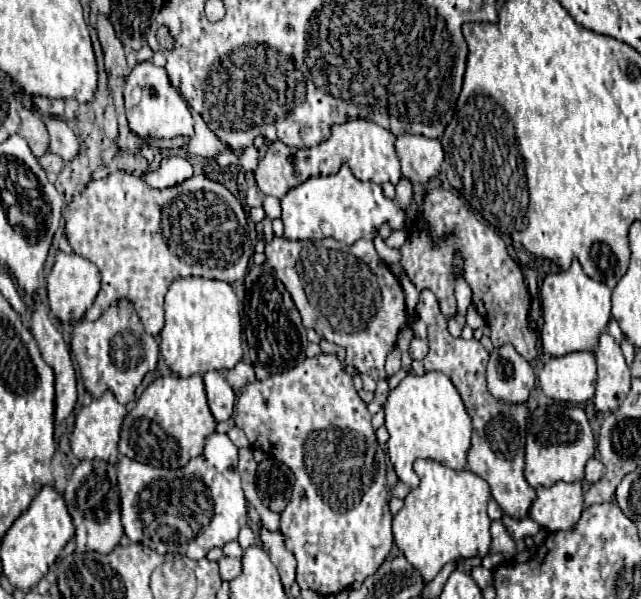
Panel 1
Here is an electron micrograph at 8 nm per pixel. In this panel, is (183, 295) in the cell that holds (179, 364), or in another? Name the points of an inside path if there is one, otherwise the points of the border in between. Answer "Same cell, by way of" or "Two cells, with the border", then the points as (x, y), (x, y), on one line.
Same cell, by way of (180, 363)

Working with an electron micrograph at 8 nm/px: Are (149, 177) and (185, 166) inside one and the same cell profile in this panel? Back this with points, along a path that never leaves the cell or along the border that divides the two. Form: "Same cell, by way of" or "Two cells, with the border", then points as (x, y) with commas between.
Same cell, by way of (167, 176)

